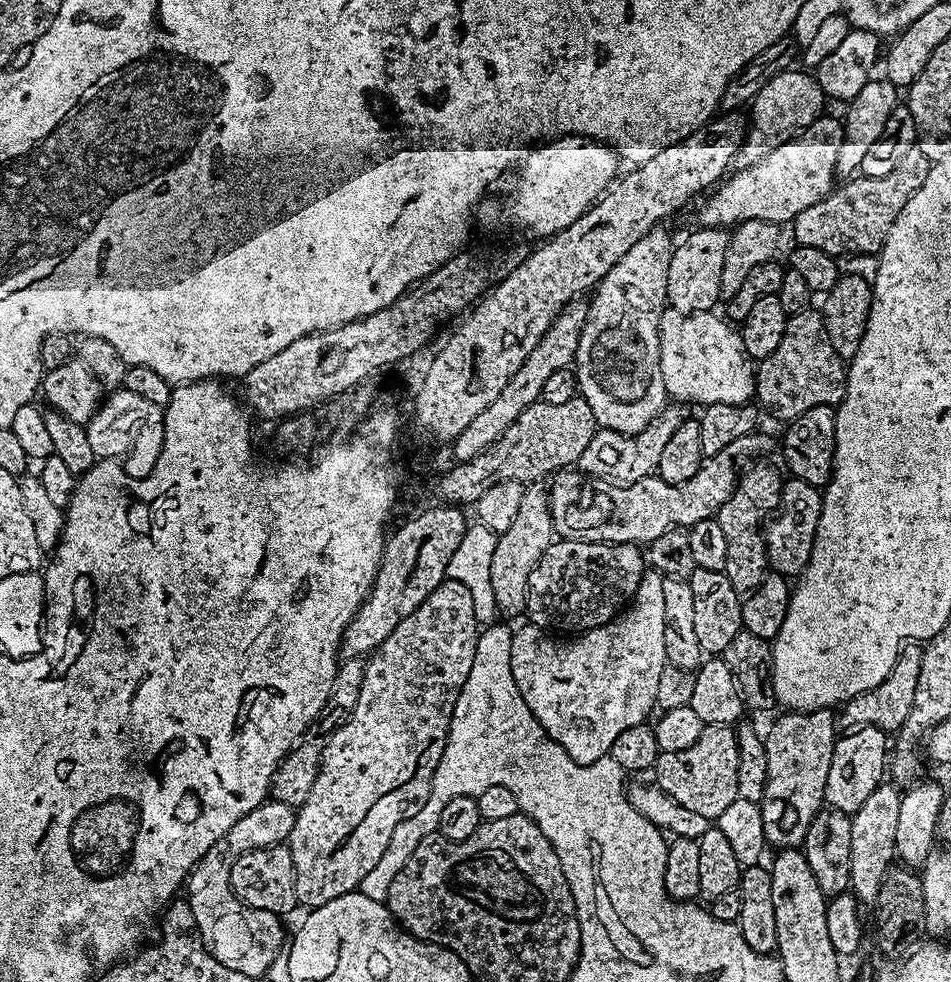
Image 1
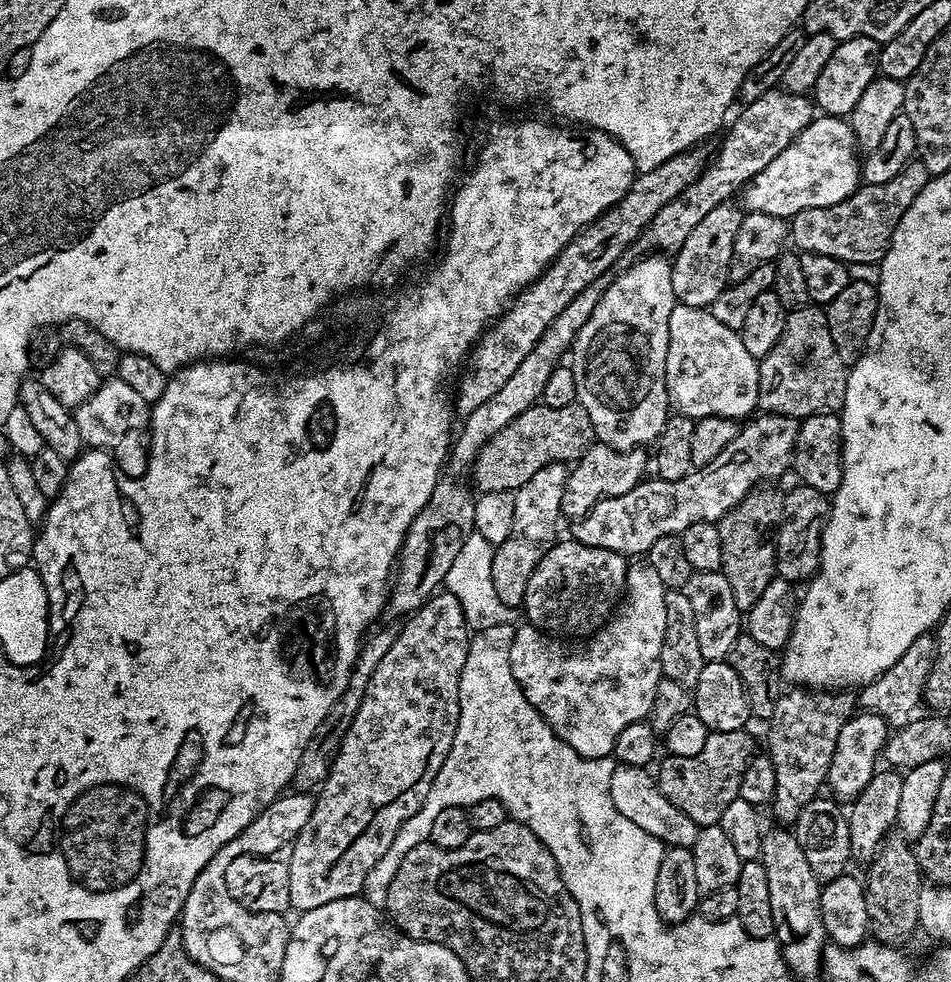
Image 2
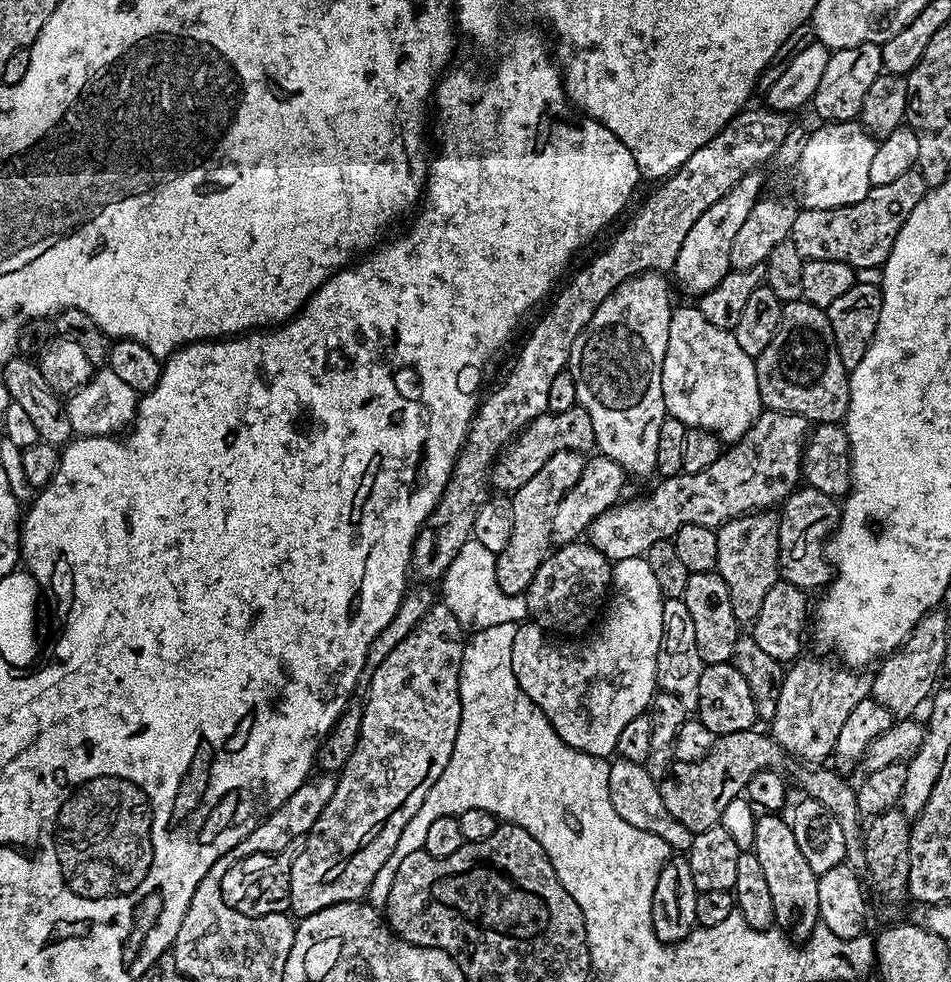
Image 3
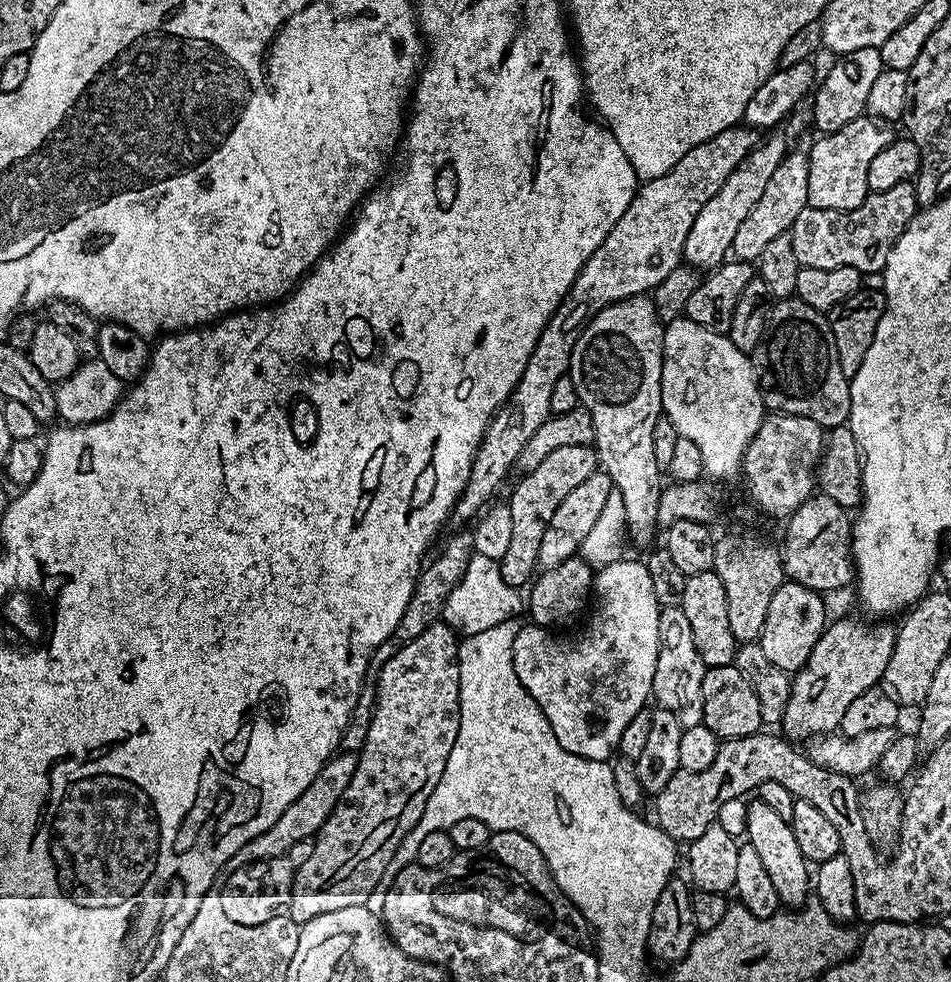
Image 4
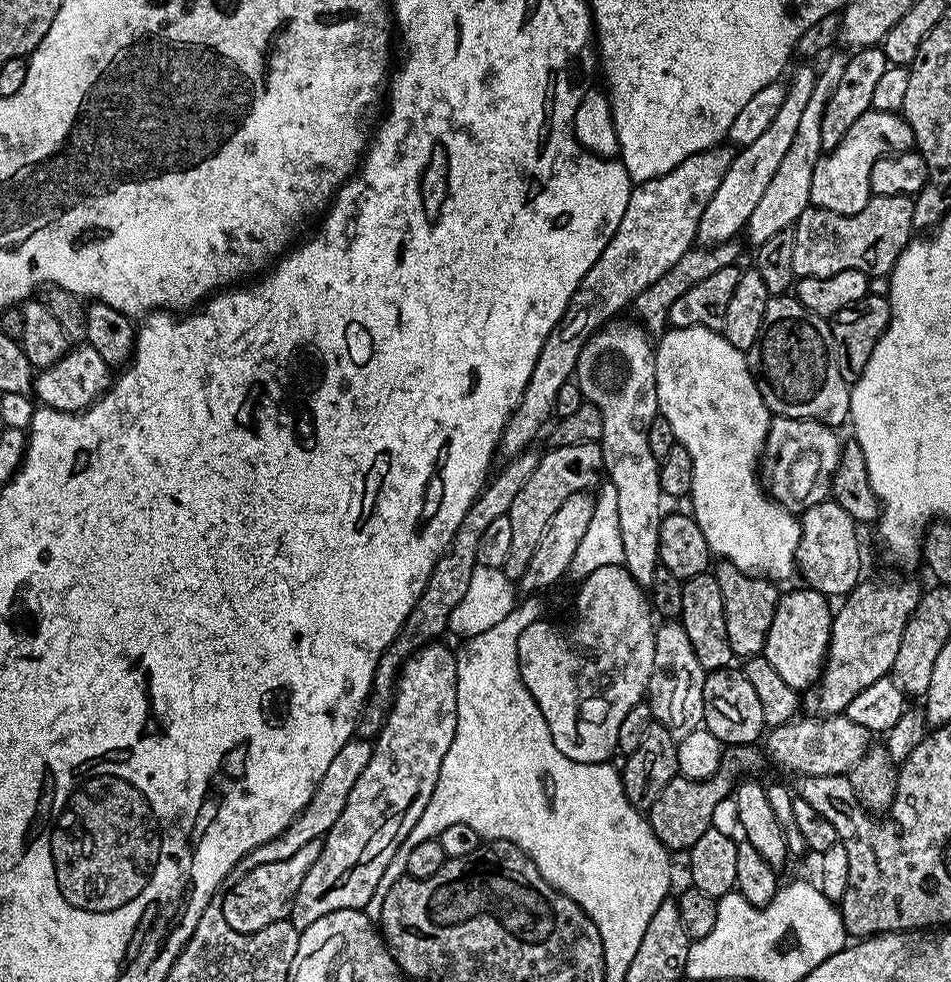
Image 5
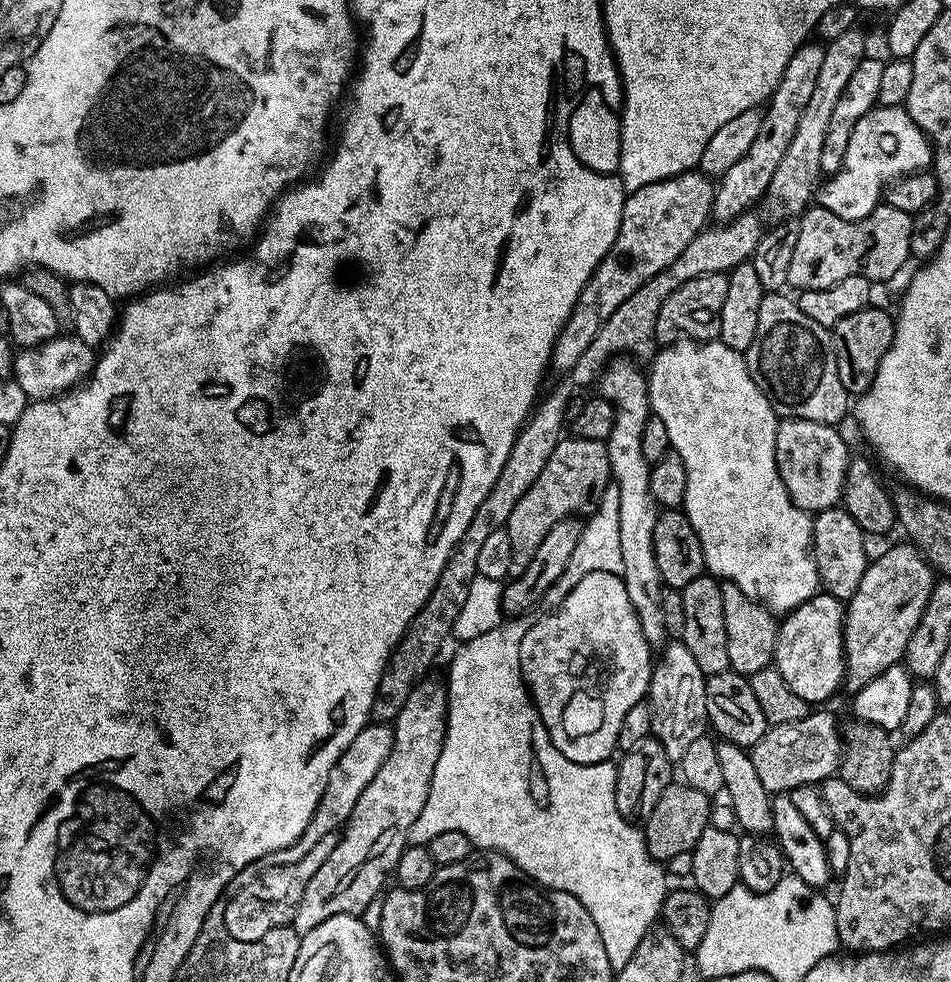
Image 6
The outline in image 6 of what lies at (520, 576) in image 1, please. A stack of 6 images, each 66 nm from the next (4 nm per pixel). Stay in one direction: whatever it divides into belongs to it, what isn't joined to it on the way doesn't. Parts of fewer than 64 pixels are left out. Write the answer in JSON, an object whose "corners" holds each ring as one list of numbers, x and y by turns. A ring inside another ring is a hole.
{"corners":[[569,435,561,438,558,446,554,446,554,454,538,474,538,479,522,498,518,498,518,506,510,514,507,530,510,534,510,570,509,577,522,574,526,566,530,566,530,558,538,551,542,538,550,531,554,522,569,518,584,518,595,512,604,491,610,487,612,467,608,457,608,446,605,441,591,440,581,436]]}

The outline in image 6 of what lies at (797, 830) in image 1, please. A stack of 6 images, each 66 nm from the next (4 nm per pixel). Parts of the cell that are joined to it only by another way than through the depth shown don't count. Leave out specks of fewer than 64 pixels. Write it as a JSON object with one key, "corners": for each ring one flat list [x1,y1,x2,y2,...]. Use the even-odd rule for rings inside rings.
{"corners":[[911,542,896,544,888,548,880,557,873,559,868,565,866,574,862,574,862,582,858,582,858,590,846,601,844,613,844,684,849,693,855,694,862,686,874,682,882,670,901,663,904,651,910,642,910,634,918,627,918,618,922,618,922,610,926,610,926,602,932,593,934,573,919,548]]}

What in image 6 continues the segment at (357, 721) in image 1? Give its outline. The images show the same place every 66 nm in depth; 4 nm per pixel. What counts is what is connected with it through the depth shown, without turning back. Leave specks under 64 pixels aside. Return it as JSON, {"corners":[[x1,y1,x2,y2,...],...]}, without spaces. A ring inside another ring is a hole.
{"corners":[[432,679,421,680,410,694,410,698,406,698,406,706,402,706,398,718,391,725,390,754,382,762,378,774,374,774,370,786,362,790,358,806,354,806,348,823,340,832,338,846,330,850,330,858,326,858,326,862,322,862,320,869,315,872,314,878,310,878,310,886,306,886,306,894,302,894,298,914,294,914,290,925,300,937,310,934,310,930,326,922,326,918,334,918,334,914,360,914,370,905,372,899,385,891,384,883,393,875,398,858,405,847,399,840,403,841,407,837,410,826,414,826,414,818,418,818,418,814,422,814,422,806,426,806,430,782,434,778,434,766,438,766,438,754,442,754,442,742,448,729,448,693,441,681,439,684]]}

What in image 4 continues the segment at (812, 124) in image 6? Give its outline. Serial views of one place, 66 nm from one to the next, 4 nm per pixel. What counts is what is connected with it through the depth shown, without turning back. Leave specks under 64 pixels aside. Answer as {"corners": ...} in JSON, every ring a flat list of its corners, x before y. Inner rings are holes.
{"corners":[[793,147,788,155,782,158,778,170,774,170,762,198,758,198,758,203,750,209,750,214,746,214,742,226,738,226,738,231,734,233,731,255,738,260,759,261,762,249,773,238,778,238,778,234,789,231,794,218,798,218,798,214,802,214,802,210,807,207,808,148]]}

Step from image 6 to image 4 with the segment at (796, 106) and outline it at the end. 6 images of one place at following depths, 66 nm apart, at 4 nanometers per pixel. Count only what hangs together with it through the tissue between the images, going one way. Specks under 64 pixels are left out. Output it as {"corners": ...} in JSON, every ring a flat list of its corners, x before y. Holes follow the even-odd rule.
{"corners":[[780,130,759,141,755,150,749,154,726,178,722,190,698,210,698,218,694,218,694,226,690,226,690,234,686,234,686,246,684,247,683,259,691,267,697,270,711,270,720,267,729,259,734,233,738,231,738,226,742,226,742,221,746,219,746,214,750,214,750,209,758,203,758,198,766,191,766,186,770,178,774,175,774,170,782,162,782,158,788,155,790,143]]}

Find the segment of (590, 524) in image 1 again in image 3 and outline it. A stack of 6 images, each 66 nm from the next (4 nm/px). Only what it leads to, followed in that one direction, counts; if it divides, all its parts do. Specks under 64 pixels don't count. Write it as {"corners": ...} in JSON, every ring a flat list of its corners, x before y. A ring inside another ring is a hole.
{"corners":[[761,411,760,417,742,434,740,440,727,445,720,456,704,472,690,474,681,471,679,476,666,476,660,485,649,494,645,500,632,500,615,504,606,509,588,528,587,539,594,547,615,562,622,558,634,558,648,553,650,546,659,540,667,540,675,536,682,526,697,524,707,528,717,529,727,520,733,520,747,512,772,510,783,505,785,498,795,492,802,480,800,463,804,453,804,441,810,431,810,421,805,416,790,414,789,412]]}

